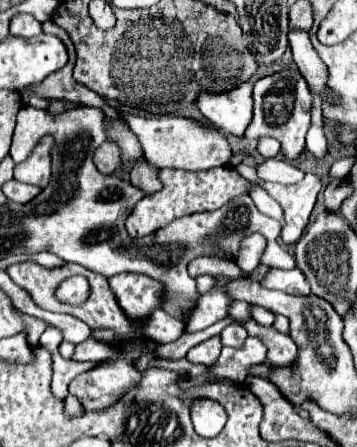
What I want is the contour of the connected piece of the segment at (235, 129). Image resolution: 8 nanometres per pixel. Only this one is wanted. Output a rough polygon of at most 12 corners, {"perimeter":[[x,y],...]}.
{"perimeter":[[252,80],[224,94],[202,92],[198,110],[242,138],[252,120]]}

